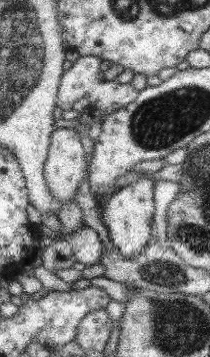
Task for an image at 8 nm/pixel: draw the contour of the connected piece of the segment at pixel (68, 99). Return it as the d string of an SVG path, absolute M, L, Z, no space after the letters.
M80 57L73 66L64 74L63 82L60 82L59 91L59 107L63 111L70 111L72 105L78 102L81 98L87 97L90 101L90 108L101 110L105 116L98 122L90 126L90 138L97 139L102 133L103 120L116 110L131 104L136 100L139 92L131 84L119 84L118 81L102 80L102 65L103 61L97 57Z

